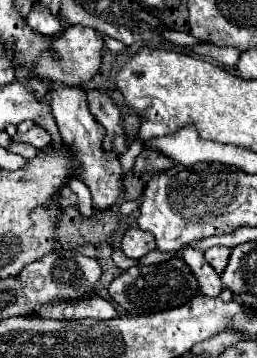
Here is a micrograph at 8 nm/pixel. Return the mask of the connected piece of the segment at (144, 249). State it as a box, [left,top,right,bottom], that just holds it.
[122,229,156,259]

